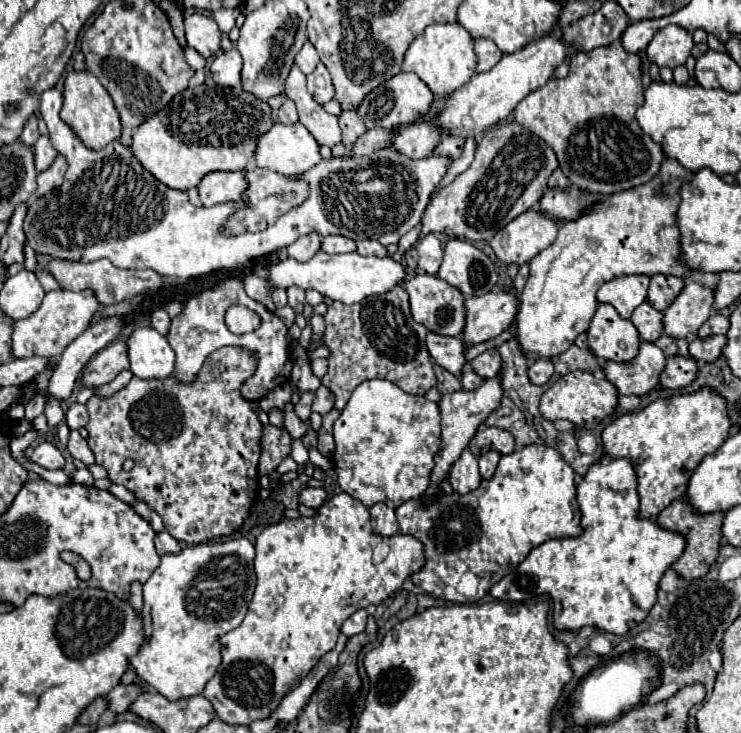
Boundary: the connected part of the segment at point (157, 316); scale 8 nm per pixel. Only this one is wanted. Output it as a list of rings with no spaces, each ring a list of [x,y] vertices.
[[[156,309],[154,313],[152,313],[152,319],[150,319],[150,325],[158,331],[158,333],[162,333],[162,335],[166,335],[168,333],[168,329],[170,329],[170,317],[168,317],[168,313],[166,313],[166,309]]]

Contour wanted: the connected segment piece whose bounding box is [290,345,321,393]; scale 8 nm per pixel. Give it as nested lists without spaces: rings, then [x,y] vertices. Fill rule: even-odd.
[[[296,345],[296,355],[293,357],[290,380],[301,393],[306,391],[315,392],[321,385],[321,380],[312,373],[310,360],[308,355],[306,355],[306,351],[300,345]]]

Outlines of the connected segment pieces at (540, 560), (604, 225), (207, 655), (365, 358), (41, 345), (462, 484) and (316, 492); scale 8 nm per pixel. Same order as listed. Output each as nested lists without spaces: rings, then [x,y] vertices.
[[[614,459],[614,461],[608,461],[608,463],[594,463],[594,465],[588,469],[588,473],[586,473],[586,477],[582,479],[582,483],[578,485],[578,489],[576,489],[576,501],[578,501],[578,507],[580,507],[580,527],[582,527],[584,533],[582,533],[580,537],[550,539],[550,541],[546,541],[546,543],[534,547],[534,549],[528,553],[528,557],[526,557],[512,573],[508,573],[506,577],[502,577],[498,583],[494,583],[494,585],[490,587],[490,595],[492,595],[494,599],[512,601],[512,603],[516,603],[516,601],[526,601],[526,599],[530,599],[530,597],[534,597],[534,595],[550,595],[552,601],[556,601],[556,603],[560,605],[560,613],[554,613],[554,627],[556,627],[556,629],[578,631],[578,629],[582,629],[582,627],[586,627],[586,625],[592,625],[592,627],[602,629],[602,631],[606,631],[606,633],[626,635],[634,625],[638,625],[638,623],[642,623],[642,621],[646,619],[646,615],[650,613],[652,605],[656,603],[658,581],[660,581],[660,577],[664,575],[664,571],[682,555],[684,545],[686,545],[686,543],[684,543],[684,537],[678,535],[678,533],[674,533],[674,531],[666,531],[666,529],[658,527],[658,523],[652,521],[652,519],[640,519],[640,517],[638,517],[638,505],[640,505],[640,503],[638,503],[638,493],[636,493],[636,473],[634,473],[634,469],[632,469],[630,459]]]
[[[666,157],[652,183],[602,197],[580,219],[562,223],[556,241],[530,261],[530,277],[516,317],[520,347],[532,349],[540,357],[564,353],[588,329],[598,307],[596,291],[610,279],[634,273],[688,277],[692,269],[680,259],[676,209],[680,187],[692,177],[692,171]]]
[[[246,537],[188,545],[180,553],[162,555],[160,567],[144,583],[146,641],[130,665],[166,699],[200,695],[216,673],[222,663],[218,639],[242,623],[256,587],[254,555]]]
[[[396,285],[392,291],[384,295],[370,295],[362,303],[354,305],[334,301],[324,315],[324,321],[326,321],[324,343],[330,349],[330,357],[328,373],[322,377],[322,385],[326,385],[334,393],[336,403],[332,411],[324,415],[322,427],[318,431],[318,451],[330,459],[336,447],[332,437],[332,425],[342,413],[344,405],[348,403],[352,391],[362,381],[376,377],[388,379],[406,393],[424,395],[430,387],[436,385],[436,375],[424,343],[428,331],[422,323],[416,323],[412,319],[408,293],[402,285]]]
[[[90,289],[48,291],[36,313],[14,323],[14,333],[12,333],[14,357],[24,359],[24,357],[32,357],[32,355],[42,355],[52,361],[58,361],[60,355],[64,353],[64,349],[90,327],[90,321],[94,319],[94,315],[98,313],[100,307],[102,305],[98,303],[94,291],[90,291]]]
[[[464,449],[460,459],[452,465],[448,473],[448,483],[452,485],[454,491],[458,493],[470,493],[480,485],[480,473],[478,473],[478,461],[470,453],[470,449]]]
[[[306,487],[300,493],[300,503],[318,509],[326,501],[326,491],[322,487]]]

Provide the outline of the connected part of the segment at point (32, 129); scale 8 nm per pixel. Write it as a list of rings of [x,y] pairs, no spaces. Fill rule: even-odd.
[[[32,115],[32,117],[28,119],[28,123],[26,123],[24,131],[22,131],[20,141],[22,141],[24,145],[32,147],[32,145],[36,143],[36,139],[38,139],[38,137],[40,137],[40,135],[38,135],[38,121],[36,121],[36,115]]]

